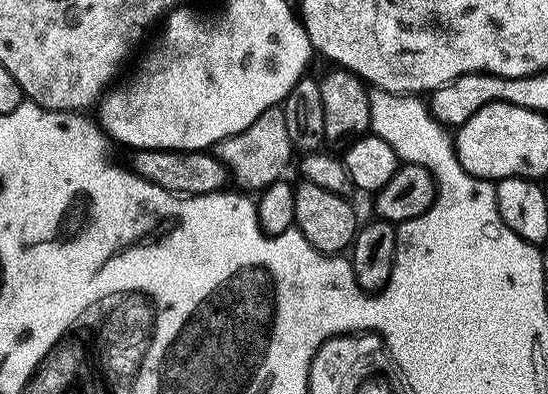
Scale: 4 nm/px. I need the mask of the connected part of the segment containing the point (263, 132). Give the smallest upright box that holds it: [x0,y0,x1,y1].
[217,107,296,194]

